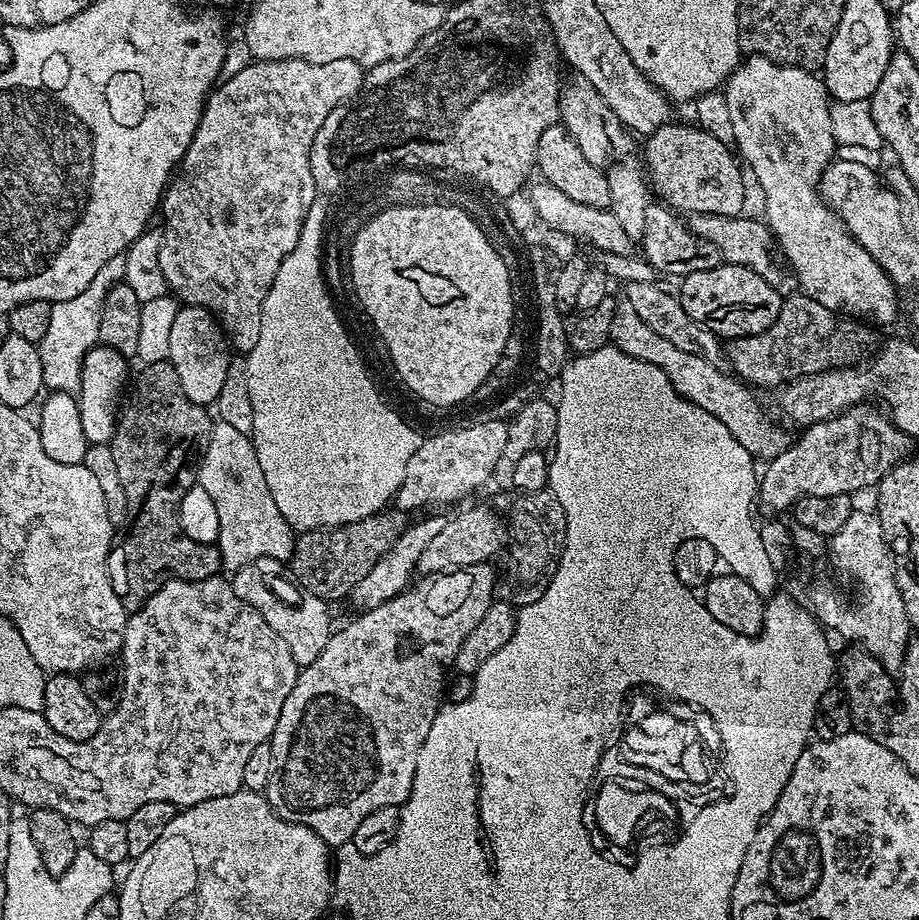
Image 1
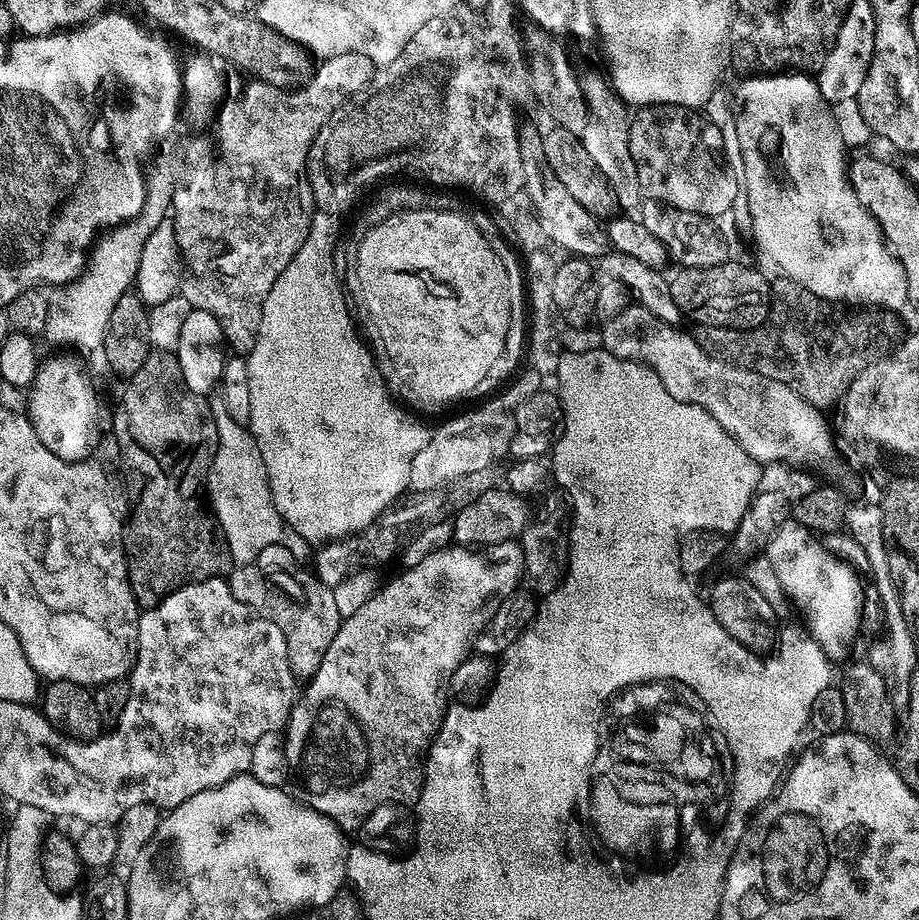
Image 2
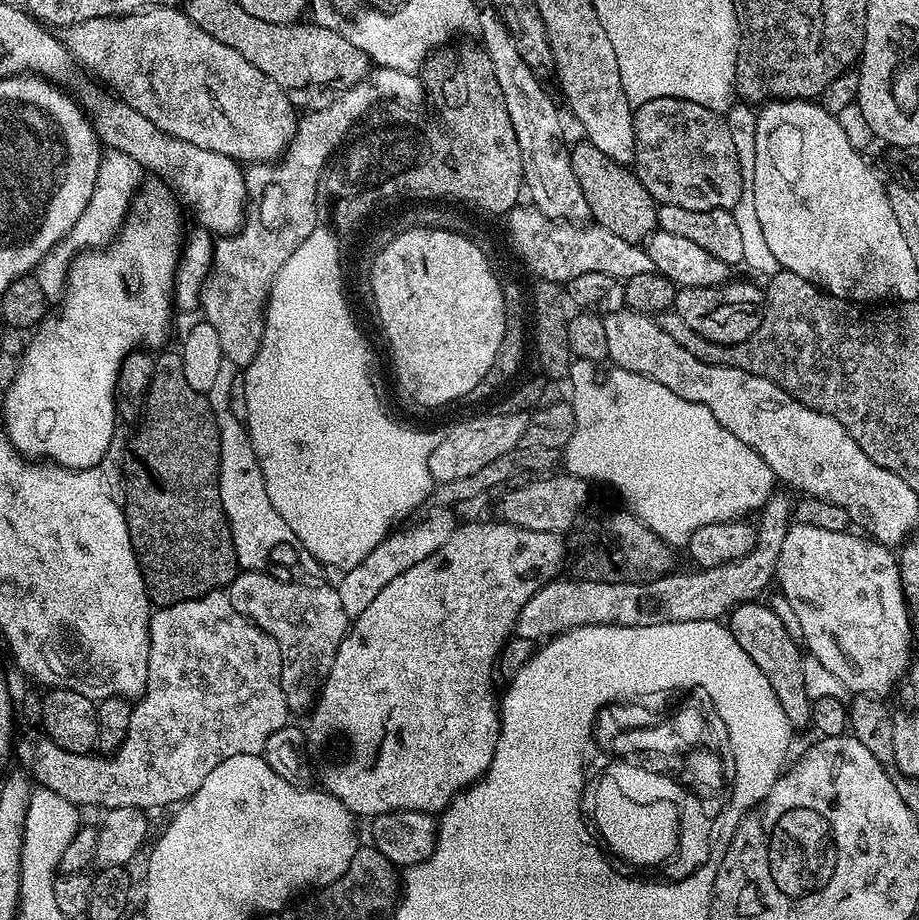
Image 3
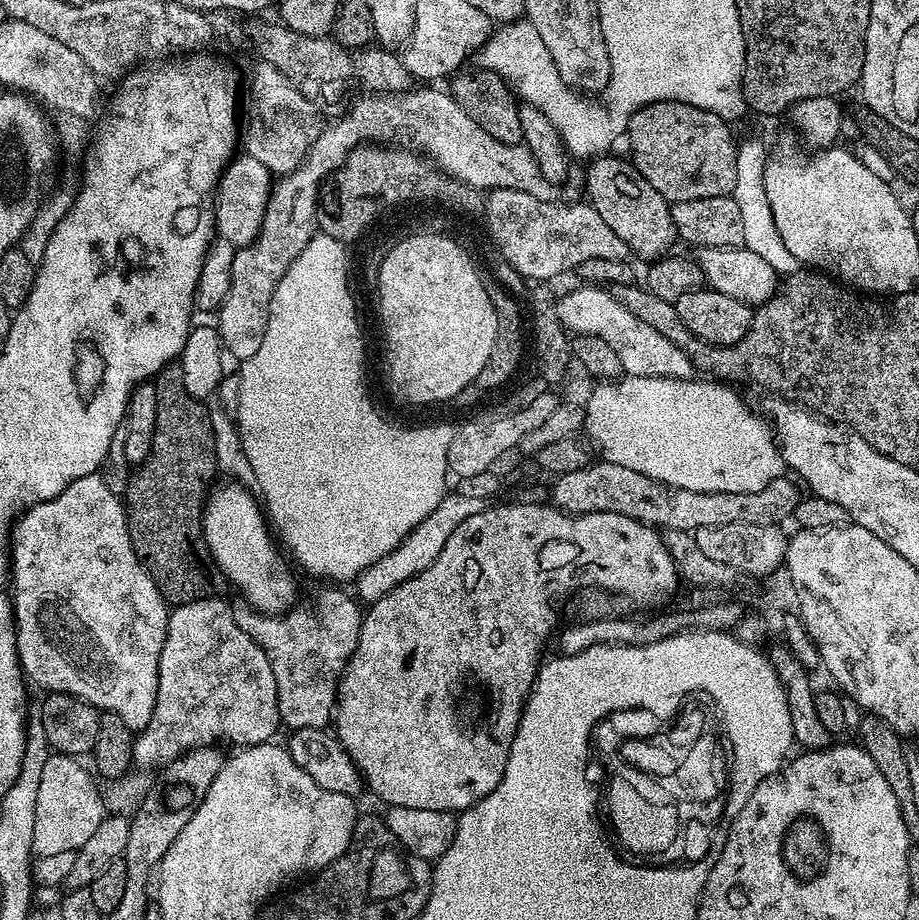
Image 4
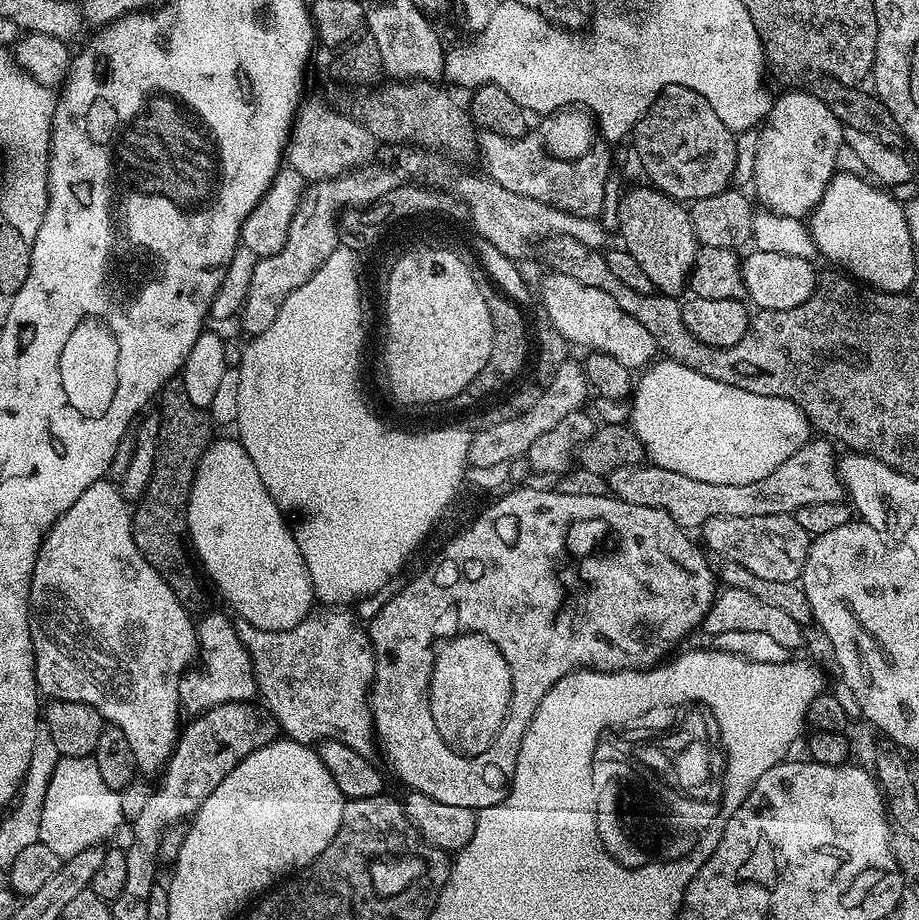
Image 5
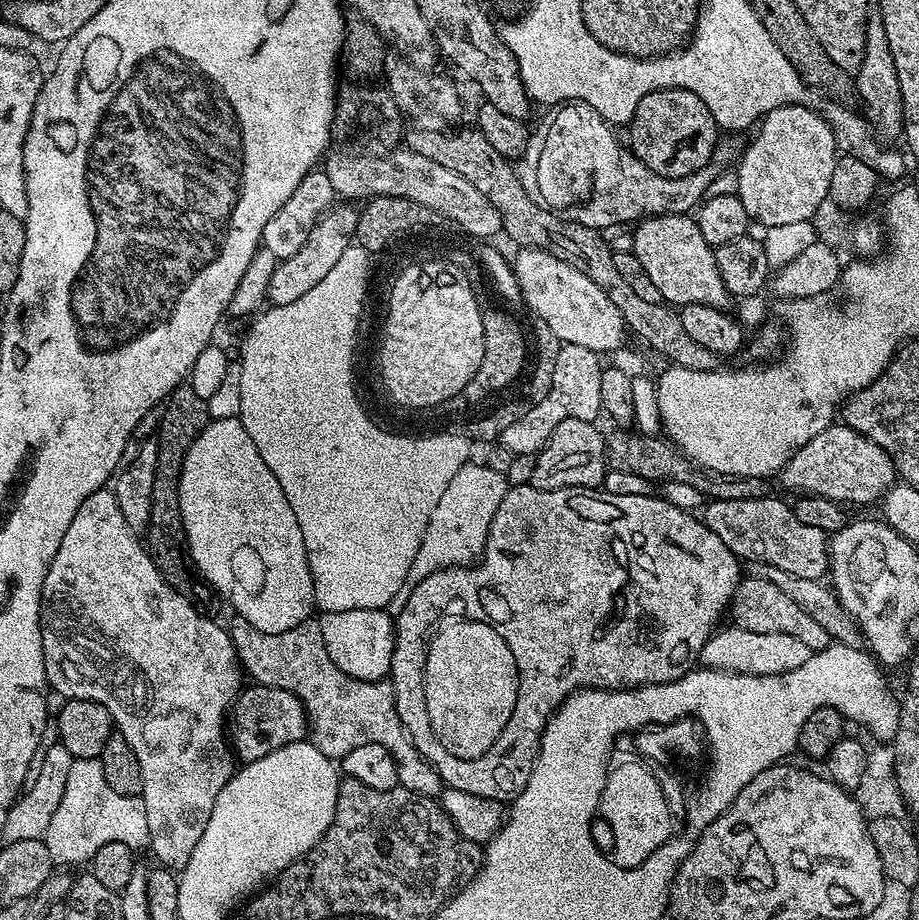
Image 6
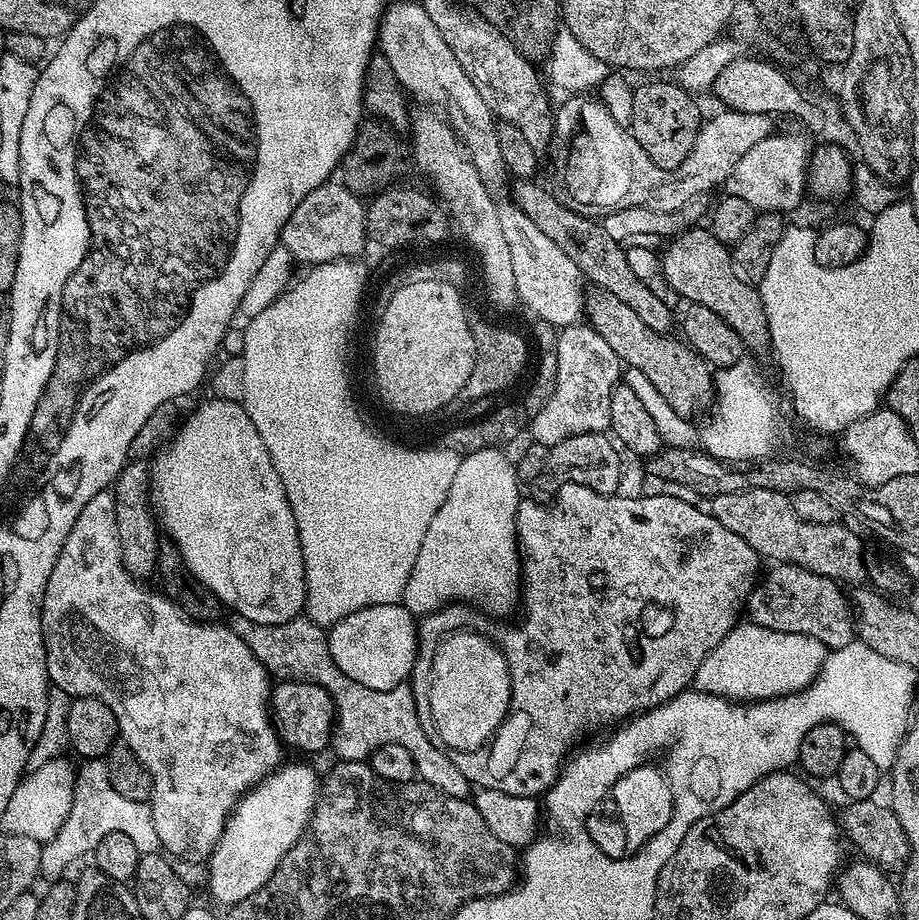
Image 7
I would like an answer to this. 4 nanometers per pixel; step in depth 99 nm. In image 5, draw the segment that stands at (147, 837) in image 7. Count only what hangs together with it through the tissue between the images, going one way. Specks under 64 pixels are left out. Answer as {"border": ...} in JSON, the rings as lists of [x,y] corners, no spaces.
{"border":[[[61,756],[54,768],[54,778],[50,778],[50,786],[46,788],[40,843],[50,846],[62,858],[103,845],[103,840],[110,839],[124,820],[124,804],[120,799],[121,793],[106,786],[92,756]]]}

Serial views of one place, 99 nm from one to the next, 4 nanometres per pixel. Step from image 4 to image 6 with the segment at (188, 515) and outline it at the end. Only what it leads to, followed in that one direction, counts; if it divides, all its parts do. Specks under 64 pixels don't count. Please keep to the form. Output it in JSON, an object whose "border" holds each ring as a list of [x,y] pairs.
{"border":[[[185,382],[171,392],[163,408],[164,417],[160,420],[160,433],[155,433],[154,436],[158,446],[158,466],[154,466],[154,494],[150,498],[150,518],[146,529],[148,557],[175,592],[182,594],[182,598],[186,598],[186,602],[190,602],[194,610],[198,610],[203,616],[211,617],[216,604],[218,605],[218,597],[192,561],[180,509],[182,462],[194,438],[198,438],[200,431],[208,425],[208,401],[198,398],[191,383]]]}

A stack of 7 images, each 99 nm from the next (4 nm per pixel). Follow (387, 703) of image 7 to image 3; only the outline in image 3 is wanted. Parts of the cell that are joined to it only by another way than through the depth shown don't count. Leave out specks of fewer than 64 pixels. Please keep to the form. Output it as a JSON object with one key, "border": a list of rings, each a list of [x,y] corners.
{"border":[[[241,570],[226,591],[230,606],[234,606],[238,614],[254,621],[262,631],[270,634],[270,638],[274,638],[274,642],[278,642],[282,694],[286,694],[289,713],[307,713],[316,703],[318,692],[314,685],[318,677],[327,676],[330,666],[334,666],[334,654],[338,654],[338,646],[348,633],[350,618],[332,584],[287,584],[270,573],[268,570]]]}

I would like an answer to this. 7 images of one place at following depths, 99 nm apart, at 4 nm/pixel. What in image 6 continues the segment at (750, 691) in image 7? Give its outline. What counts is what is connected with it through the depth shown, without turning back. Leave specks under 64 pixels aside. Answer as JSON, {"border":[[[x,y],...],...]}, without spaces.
{"border":[[[728,626],[725,632],[717,630],[712,633],[706,646],[702,646],[698,660],[706,668],[719,668],[751,676],[770,676],[798,670],[798,666],[802,666],[802,662],[806,662],[812,653],[813,649],[807,648],[790,634],[758,634],[754,630]]]}

